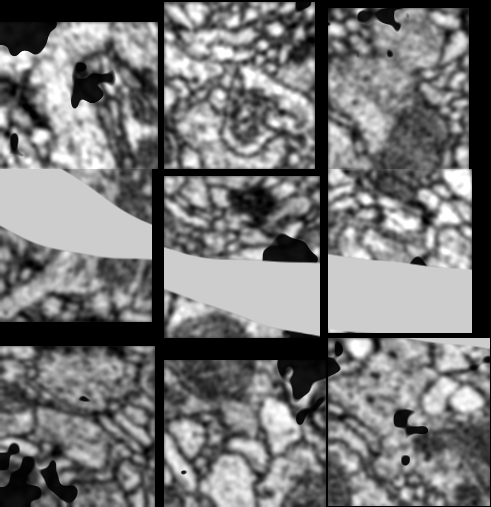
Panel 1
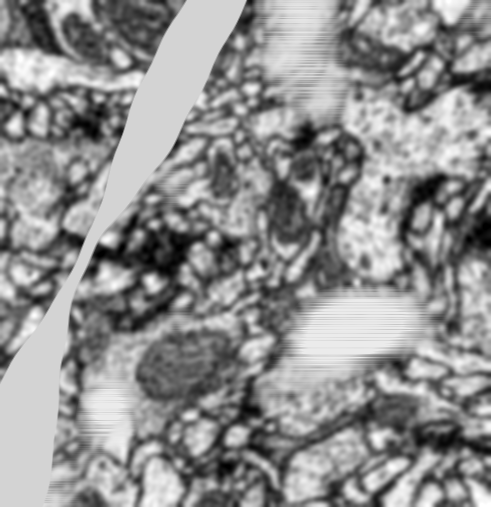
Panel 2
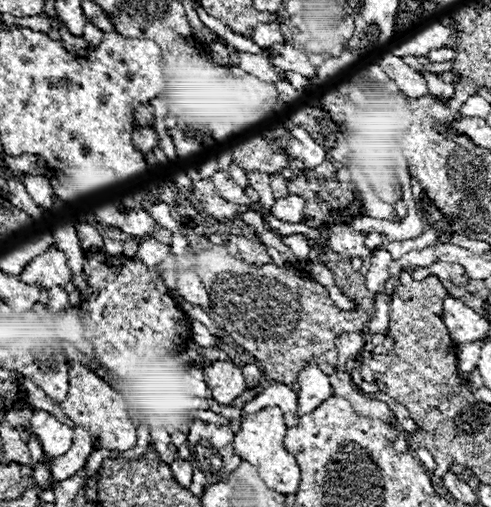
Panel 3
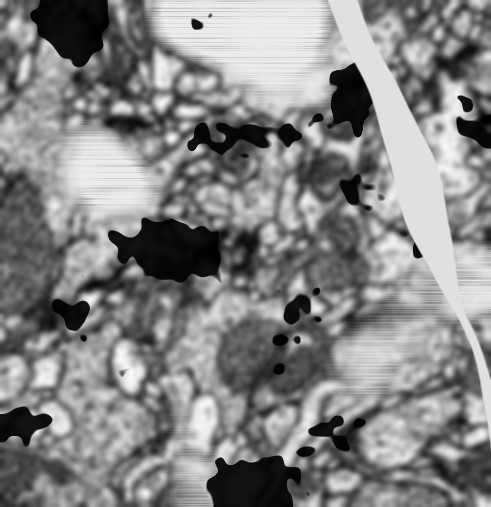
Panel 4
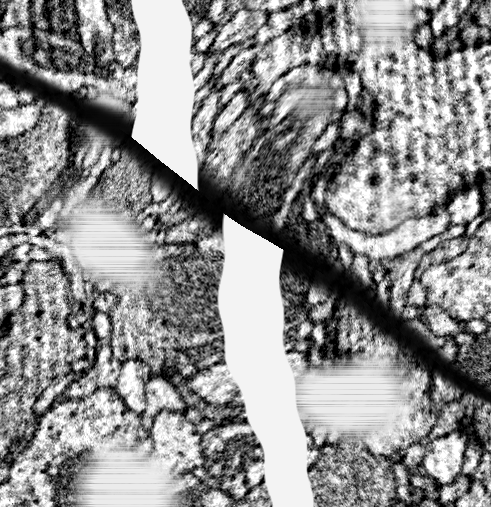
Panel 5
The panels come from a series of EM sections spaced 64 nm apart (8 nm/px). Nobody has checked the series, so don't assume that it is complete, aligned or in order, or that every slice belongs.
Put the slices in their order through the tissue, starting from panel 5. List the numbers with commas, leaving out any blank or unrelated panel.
5, 3, 2, 1, 4

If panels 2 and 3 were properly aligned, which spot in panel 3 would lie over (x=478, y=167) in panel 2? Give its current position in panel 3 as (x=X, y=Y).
(x=2, y=135)

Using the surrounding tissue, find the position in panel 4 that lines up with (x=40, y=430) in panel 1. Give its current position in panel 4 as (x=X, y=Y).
(x=461, y=419)

